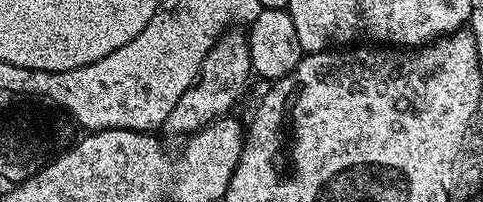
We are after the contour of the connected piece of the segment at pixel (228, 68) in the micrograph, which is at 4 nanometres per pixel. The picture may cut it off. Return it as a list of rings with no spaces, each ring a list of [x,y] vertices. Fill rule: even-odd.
[[[229,29],[220,36],[220,39],[206,53],[206,57],[200,66],[195,81],[178,97],[178,105],[170,109],[170,117],[166,117],[163,130],[172,135],[187,137],[194,131],[200,131],[208,123],[215,119],[225,118],[228,111],[240,99],[244,86],[248,83],[248,75],[253,74],[252,62],[250,61],[250,49],[248,48],[248,37],[243,30]]]

